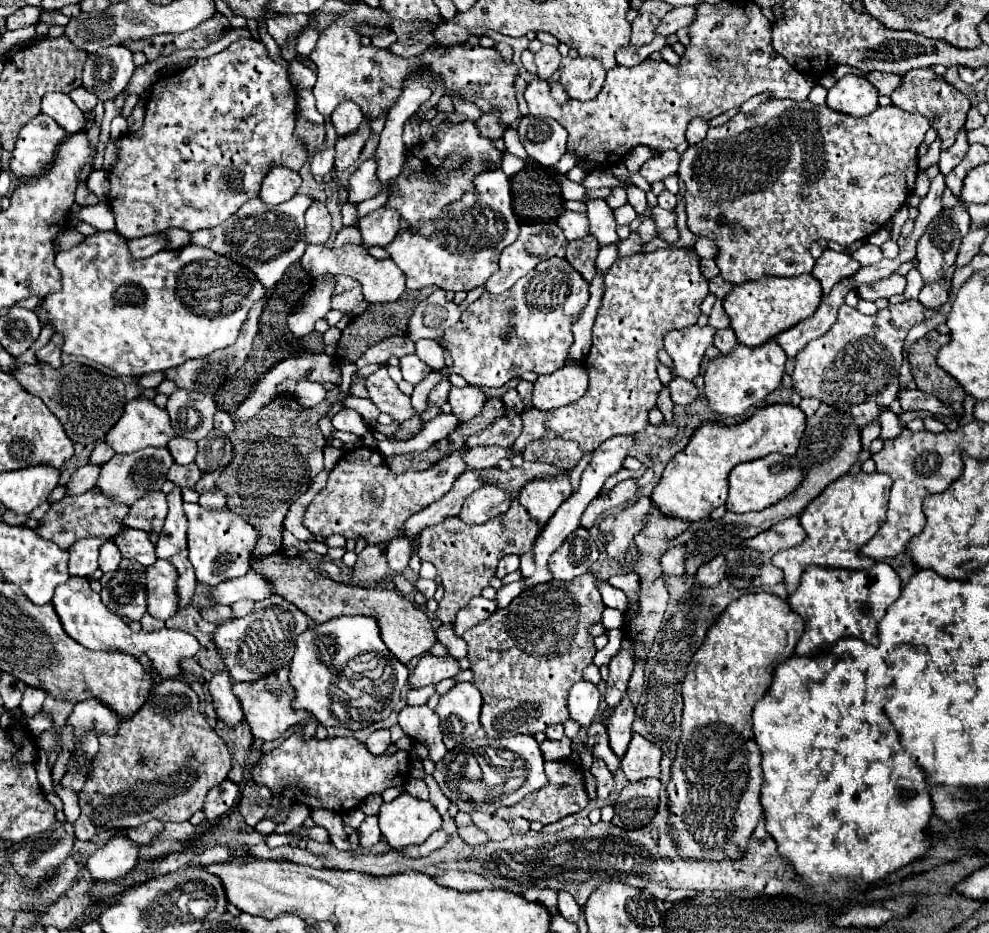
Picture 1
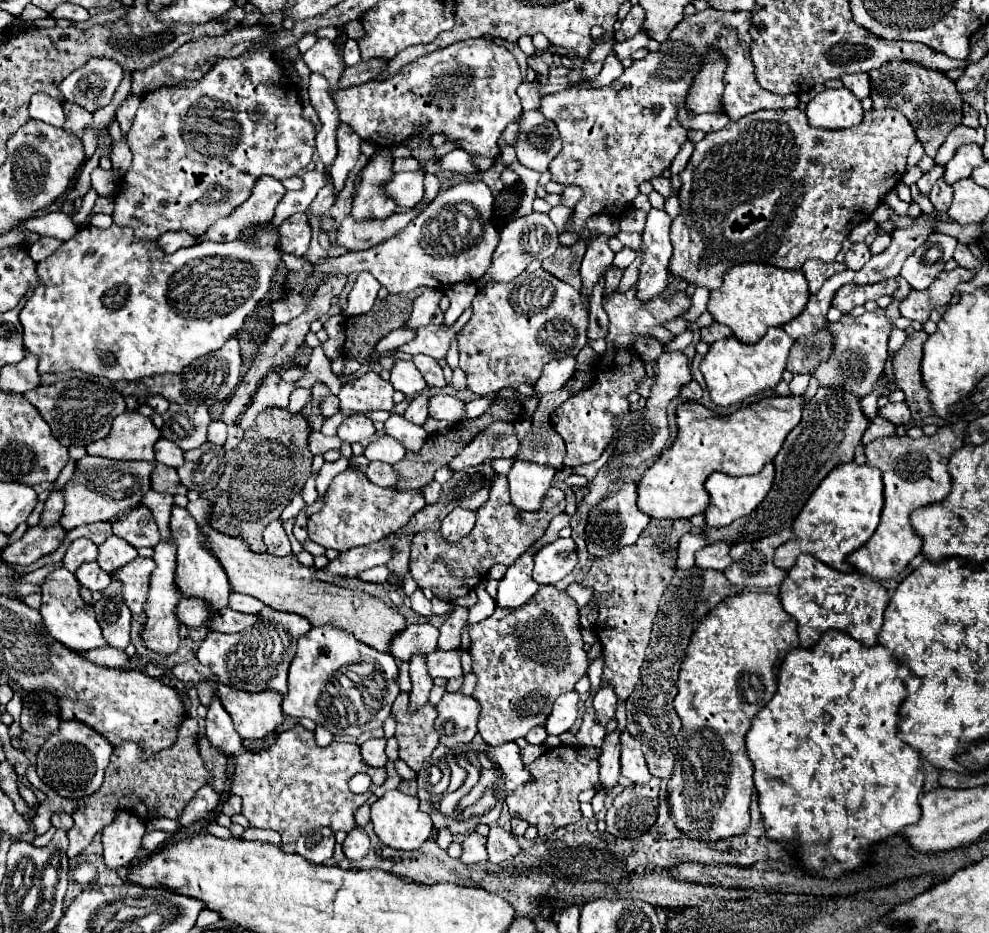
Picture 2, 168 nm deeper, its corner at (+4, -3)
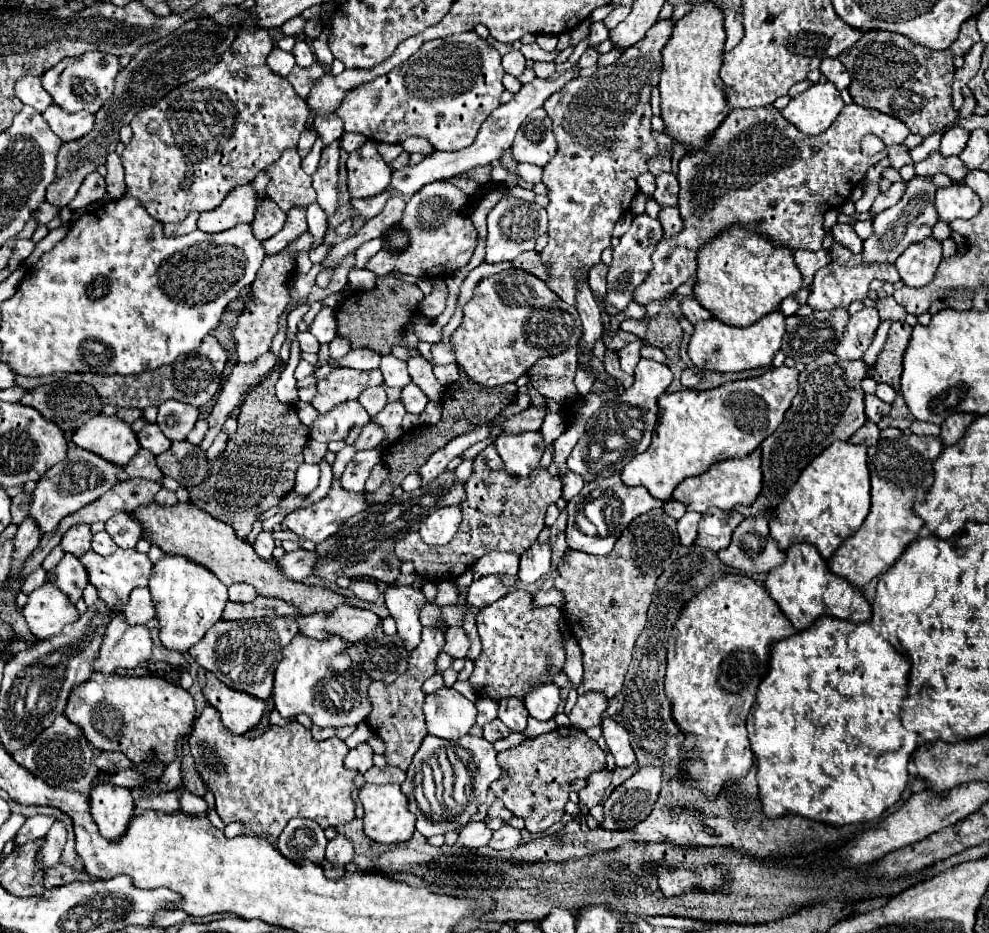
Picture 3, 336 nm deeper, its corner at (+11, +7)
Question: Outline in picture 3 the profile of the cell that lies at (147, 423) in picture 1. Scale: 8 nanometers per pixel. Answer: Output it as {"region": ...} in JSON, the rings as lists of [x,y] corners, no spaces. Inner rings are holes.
{"region":[[[97,415],[75,429],[71,441],[77,447],[91,451],[119,467],[127,465],[137,449],[141,449],[137,443],[137,435],[131,431],[131,425],[117,417],[103,415]]]}

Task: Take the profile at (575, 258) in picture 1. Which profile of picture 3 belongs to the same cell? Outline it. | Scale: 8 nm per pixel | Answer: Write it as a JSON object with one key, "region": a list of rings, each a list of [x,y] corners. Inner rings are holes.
{"region":[[[535,251],[521,253],[517,259],[511,261],[511,267],[521,269],[521,271],[527,271],[527,273],[543,279],[543,281],[547,279],[547,271],[545,271],[545,267],[543,267],[541,261],[539,261],[539,253],[535,253]]]}

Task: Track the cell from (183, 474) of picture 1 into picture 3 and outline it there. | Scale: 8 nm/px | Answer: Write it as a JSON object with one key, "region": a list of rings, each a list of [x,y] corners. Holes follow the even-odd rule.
{"region":[[[139,449],[131,461],[123,467],[123,471],[129,477],[141,477],[141,479],[151,479],[151,481],[159,481],[163,479],[157,463],[155,463],[155,455],[149,453],[147,449]]]}

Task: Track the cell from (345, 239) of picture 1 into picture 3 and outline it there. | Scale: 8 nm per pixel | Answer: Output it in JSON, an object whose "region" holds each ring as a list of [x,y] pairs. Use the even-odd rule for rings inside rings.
{"region":[[[385,191],[385,193],[379,193],[377,197],[353,199],[351,203],[353,203],[353,207],[355,207],[357,215],[359,215],[359,217],[363,217],[365,221],[369,221],[369,219],[373,219],[377,213],[381,213],[381,211],[383,211],[383,207],[385,207],[387,199],[389,199],[389,191]]]}

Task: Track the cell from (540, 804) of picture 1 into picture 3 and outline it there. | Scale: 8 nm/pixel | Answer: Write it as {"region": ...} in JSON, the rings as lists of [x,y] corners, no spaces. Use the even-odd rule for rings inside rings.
{"region":[[[559,727],[551,733],[537,735],[531,739],[523,739],[517,747],[505,749],[497,753],[497,763],[503,767],[501,779],[493,781],[491,791],[505,803],[505,807],[515,815],[525,821],[525,829],[531,833],[541,833],[549,829],[553,823],[557,823],[563,813],[565,813],[565,803],[569,801],[569,787],[571,781],[577,777],[589,777],[595,771],[601,771],[605,767],[605,753],[599,749],[595,741],[591,741],[585,731],[579,731],[575,727]]]}

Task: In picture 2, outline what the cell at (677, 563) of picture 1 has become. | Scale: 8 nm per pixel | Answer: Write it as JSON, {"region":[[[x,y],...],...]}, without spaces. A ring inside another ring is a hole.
{"region":[[[686,533],[680,543],[678,543],[678,559],[676,559],[676,569],[688,569],[694,565],[694,555],[698,549],[702,549],[706,545],[706,541],[702,539],[702,535],[692,535]]]}

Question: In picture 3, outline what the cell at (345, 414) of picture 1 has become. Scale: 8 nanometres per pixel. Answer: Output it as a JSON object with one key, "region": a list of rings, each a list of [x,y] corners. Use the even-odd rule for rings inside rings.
{"region":[[[345,401],[335,405],[329,413],[317,415],[317,421],[311,425],[311,439],[321,443],[341,441],[353,427],[365,427],[367,423],[369,413],[361,407],[359,401]]]}

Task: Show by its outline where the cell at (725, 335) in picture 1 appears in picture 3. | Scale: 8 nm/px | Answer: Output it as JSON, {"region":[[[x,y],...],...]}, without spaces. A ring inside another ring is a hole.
{"region":[[[683,299],[683,301],[681,301],[681,313],[683,313],[683,317],[685,317],[691,325],[695,325],[695,323],[699,323],[699,321],[705,321],[705,319],[711,319],[711,313],[705,311],[695,299]]]}

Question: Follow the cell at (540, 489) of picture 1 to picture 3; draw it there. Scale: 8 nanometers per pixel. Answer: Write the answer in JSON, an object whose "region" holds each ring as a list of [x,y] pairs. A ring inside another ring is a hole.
{"region":[[[539,431],[517,435],[501,433],[495,439],[495,447],[507,471],[517,477],[525,477],[539,465],[541,455],[545,451],[545,441]]]}

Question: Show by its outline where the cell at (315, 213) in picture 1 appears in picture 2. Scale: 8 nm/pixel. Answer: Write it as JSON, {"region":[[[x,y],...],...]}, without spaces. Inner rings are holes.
{"region":[[[294,213],[292,217],[288,217],[282,225],[280,225],[280,249],[286,253],[292,253],[296,257],[304,257],[308,247],[310,247],[310,239],[312,239],[312,225],[306,213]]]}

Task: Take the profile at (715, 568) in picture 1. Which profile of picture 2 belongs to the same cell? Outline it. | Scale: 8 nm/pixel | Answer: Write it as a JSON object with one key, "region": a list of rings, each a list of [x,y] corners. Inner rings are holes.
{"region":[[[718,541],[714,545],[706,545],[706,547],[702,547],[696,553],[696,565],[700,569],[718,569],[718,571],[724,571],[732,563],[732,559],[728,555],[728,549],[730,549],[730,545],[724,543],[724,541]]]}

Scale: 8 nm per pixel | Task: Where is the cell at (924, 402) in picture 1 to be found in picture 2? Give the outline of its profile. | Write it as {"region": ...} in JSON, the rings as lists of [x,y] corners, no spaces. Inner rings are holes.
{"region":[[[900,401],[900,403],[888,403],[886,407],[878,409],[878,415],[888,419],[894,425],[908,425],[912,421],[912,415],[910,415],[908,405],[904,401]]]}

